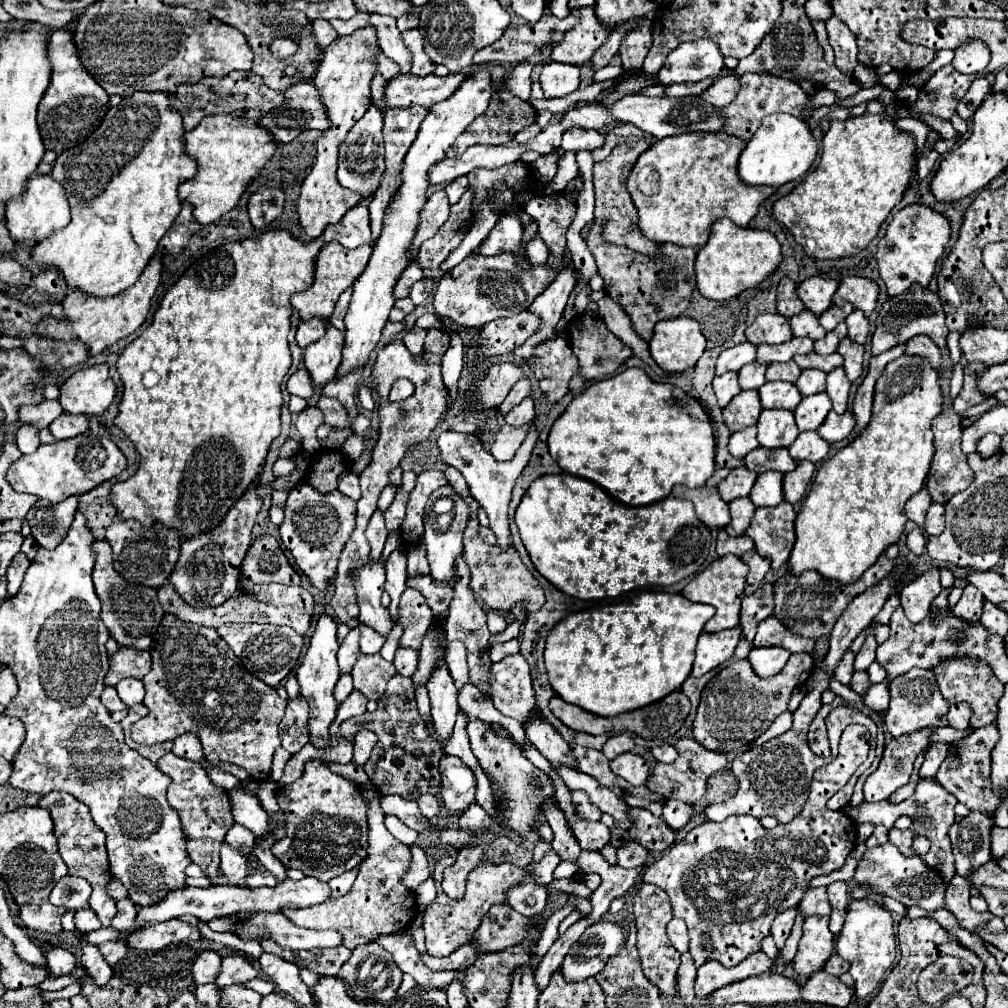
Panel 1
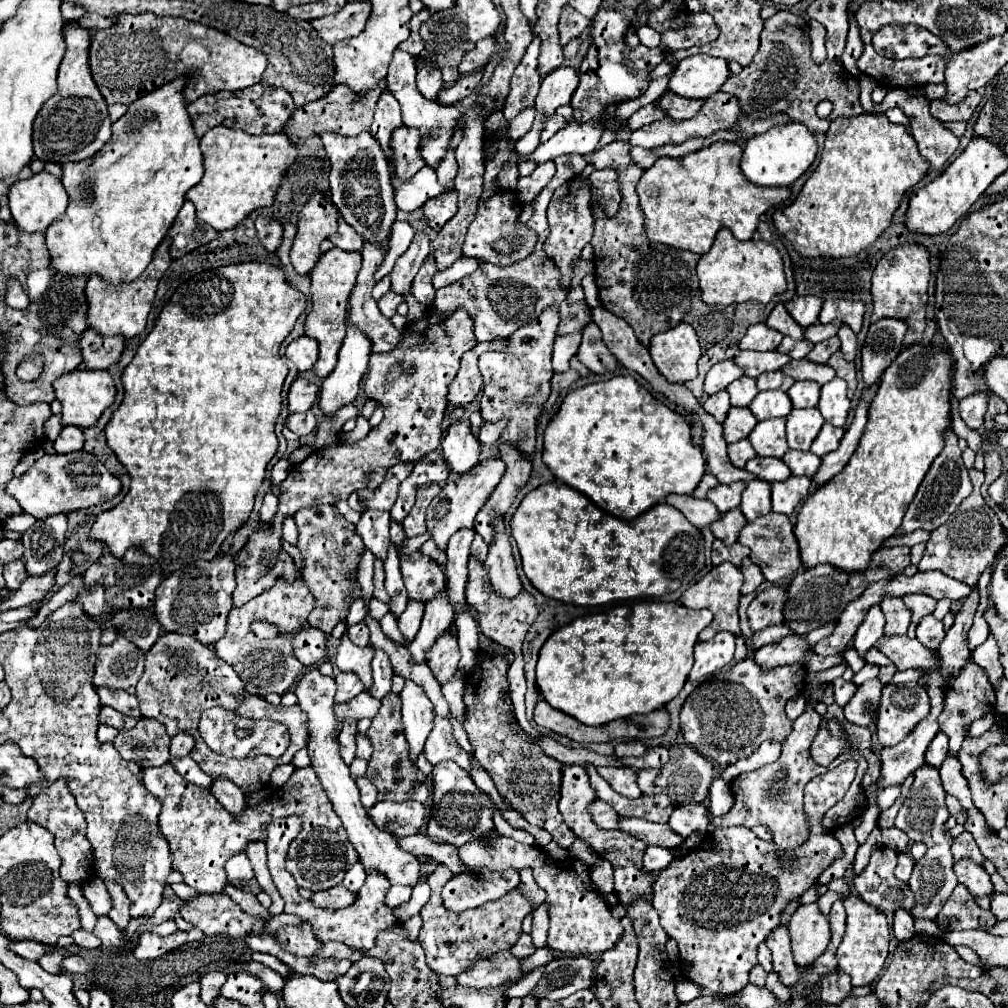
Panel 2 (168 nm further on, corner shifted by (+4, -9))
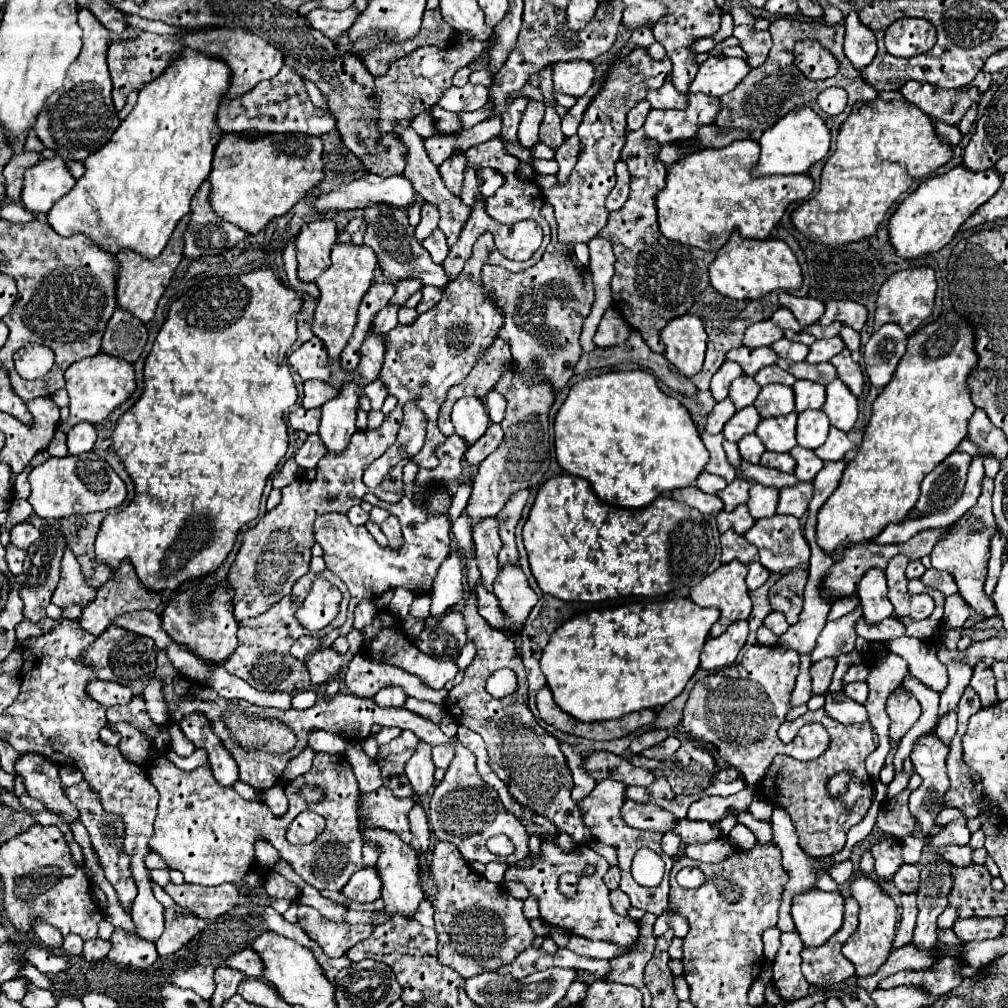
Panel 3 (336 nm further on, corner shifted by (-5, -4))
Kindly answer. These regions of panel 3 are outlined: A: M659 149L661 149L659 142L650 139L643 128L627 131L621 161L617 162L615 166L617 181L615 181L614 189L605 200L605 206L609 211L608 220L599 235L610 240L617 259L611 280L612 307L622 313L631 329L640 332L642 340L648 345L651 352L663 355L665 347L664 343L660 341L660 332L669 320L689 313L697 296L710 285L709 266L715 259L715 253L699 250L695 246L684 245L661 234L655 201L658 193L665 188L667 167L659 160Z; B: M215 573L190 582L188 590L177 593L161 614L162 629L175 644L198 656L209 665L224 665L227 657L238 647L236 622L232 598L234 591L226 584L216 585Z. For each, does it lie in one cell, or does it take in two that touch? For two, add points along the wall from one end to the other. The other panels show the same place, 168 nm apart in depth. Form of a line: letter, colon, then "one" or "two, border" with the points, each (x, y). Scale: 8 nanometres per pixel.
A: two, border (621, 161), (627, 166), (630, 176), (628, 197), (618, 209), (609, 212)
B: one

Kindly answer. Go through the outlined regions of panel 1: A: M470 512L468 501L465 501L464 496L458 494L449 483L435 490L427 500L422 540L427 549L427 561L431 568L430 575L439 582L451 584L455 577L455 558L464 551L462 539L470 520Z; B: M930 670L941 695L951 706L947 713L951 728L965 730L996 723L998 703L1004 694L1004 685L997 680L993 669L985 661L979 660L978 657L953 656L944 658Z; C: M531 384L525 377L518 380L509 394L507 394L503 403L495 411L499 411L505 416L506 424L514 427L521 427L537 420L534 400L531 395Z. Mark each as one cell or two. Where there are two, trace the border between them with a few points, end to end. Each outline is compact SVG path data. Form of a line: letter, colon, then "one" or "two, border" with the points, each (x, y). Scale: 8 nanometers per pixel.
A: one
B: two, border (951, 706), (962, 702), (969, 708), (969, 727)
C: two, border (529, 397), (525, 397), (504, 415)

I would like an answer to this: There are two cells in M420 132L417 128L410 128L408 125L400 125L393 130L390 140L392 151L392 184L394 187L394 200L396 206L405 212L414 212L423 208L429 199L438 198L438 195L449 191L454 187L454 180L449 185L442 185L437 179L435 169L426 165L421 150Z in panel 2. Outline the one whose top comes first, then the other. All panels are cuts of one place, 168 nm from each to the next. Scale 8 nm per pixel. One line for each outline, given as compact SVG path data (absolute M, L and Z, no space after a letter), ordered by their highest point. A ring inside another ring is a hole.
M402 124L393 130L390 140L392 180L410 181L426 164L420 153L421 141L417 128Z
M429 165L410 177L410 181L397 182L392 180L394 200L396 206L405 212L414 212L423 208L429 199L438 198L438 195L454 187L454 180L449 185L442 185L437 179L435 169Z

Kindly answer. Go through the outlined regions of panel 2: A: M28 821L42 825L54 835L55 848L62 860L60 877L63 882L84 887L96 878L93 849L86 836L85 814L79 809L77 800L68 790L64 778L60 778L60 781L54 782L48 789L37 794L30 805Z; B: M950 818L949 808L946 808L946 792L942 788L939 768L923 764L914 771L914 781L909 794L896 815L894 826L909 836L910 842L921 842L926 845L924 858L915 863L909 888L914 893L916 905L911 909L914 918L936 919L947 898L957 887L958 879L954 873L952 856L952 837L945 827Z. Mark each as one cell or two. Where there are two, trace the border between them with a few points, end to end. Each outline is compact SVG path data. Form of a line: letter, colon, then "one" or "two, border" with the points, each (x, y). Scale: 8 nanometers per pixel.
A: one
B: one

